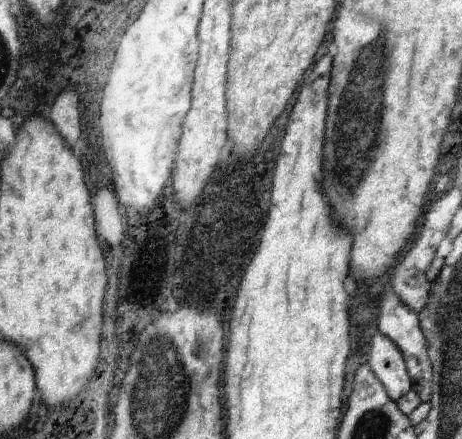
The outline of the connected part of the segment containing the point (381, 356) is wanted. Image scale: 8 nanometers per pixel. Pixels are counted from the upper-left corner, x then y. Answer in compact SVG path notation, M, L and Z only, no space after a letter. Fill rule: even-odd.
M378 332L372 337L367 363L392 401L397 402L412 390L404 356L383 333Z

